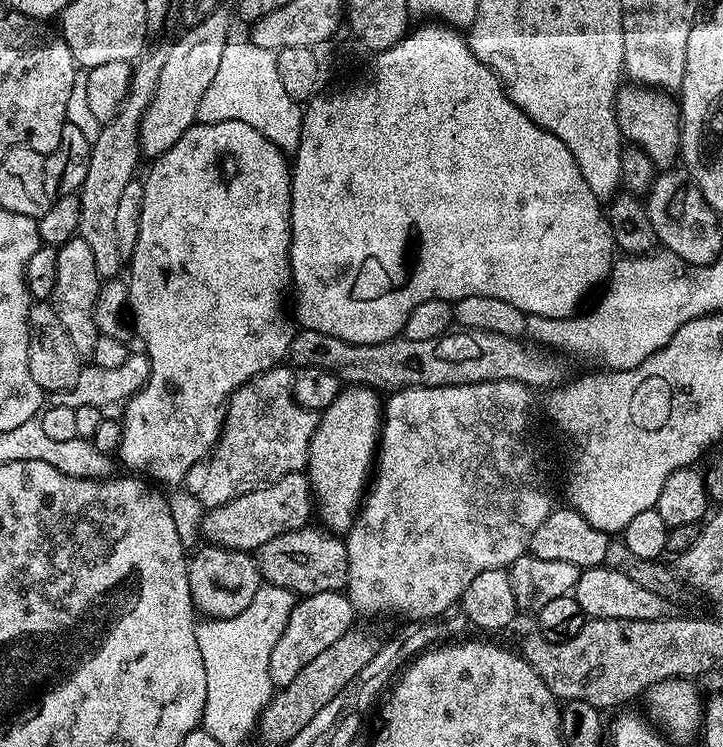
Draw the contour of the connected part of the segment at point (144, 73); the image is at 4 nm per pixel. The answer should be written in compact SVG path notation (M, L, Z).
M141 58L135 61L128 93L118 114L109 124L101 127L98 138L92 141L90 170L86 170L86 178L78 193L80 198L78 234L90 245L90 251L94 254L94 266L98 266L98 274L102 278L119 277L126 264L125 256L118 250L114 218L122 189L126 187L126 182L130 182L137 175L136 163L142 160L140 123L154 98L154 90L158 86L158 74L162 74L162 59L148 59Z

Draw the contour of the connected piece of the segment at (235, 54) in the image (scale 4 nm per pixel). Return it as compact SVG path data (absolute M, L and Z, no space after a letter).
M230 42L226 50L222 50L222 63L214 73L214 82L210 82L202 102L198 102L196 118L201 124L227 120L246 122L246 126L254 126L254 130L261 132L285 154L295 153L298 142L304 135L301 105L292 100L290 94L286 94L286 86L282 86L282 78L278 78L276 53L262 50L250 42Z

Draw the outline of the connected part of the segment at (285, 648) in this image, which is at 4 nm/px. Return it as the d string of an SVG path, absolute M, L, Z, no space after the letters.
M343 591L323 592L297 599L294 610L286 622L286 630L282 630L282 638L274 642L274 650L270 650L270 678L273 685L283 686L294 682L294 677L309 662L314 662L322 650L326 650L333 642L338 642L346 630L353 627L354 609Z

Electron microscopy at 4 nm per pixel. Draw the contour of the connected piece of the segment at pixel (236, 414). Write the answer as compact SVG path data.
M277 366L250 378L231 396L224 409L220 437L207 460L196 464L182 484L205 509L229 504L250 490L275 484L286 474L304 472L317 413L302 407L292 393L291 367Z

